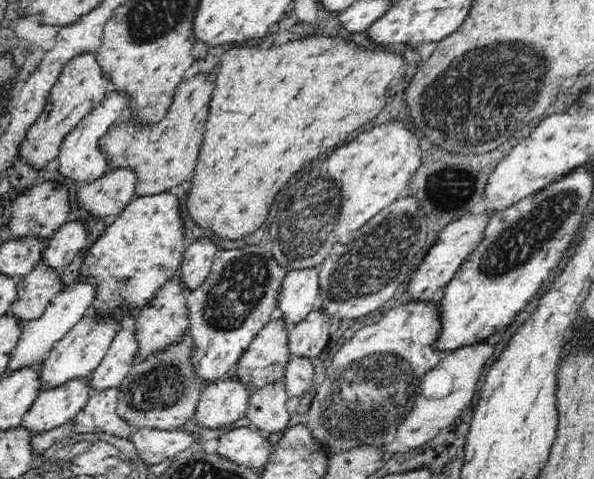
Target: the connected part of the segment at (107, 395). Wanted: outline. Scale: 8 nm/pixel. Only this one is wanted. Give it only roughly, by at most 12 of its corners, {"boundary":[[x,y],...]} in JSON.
{"boundary":[[118,387],[93,392],[73,420],[77,432],[130,437],[117,413]]}

